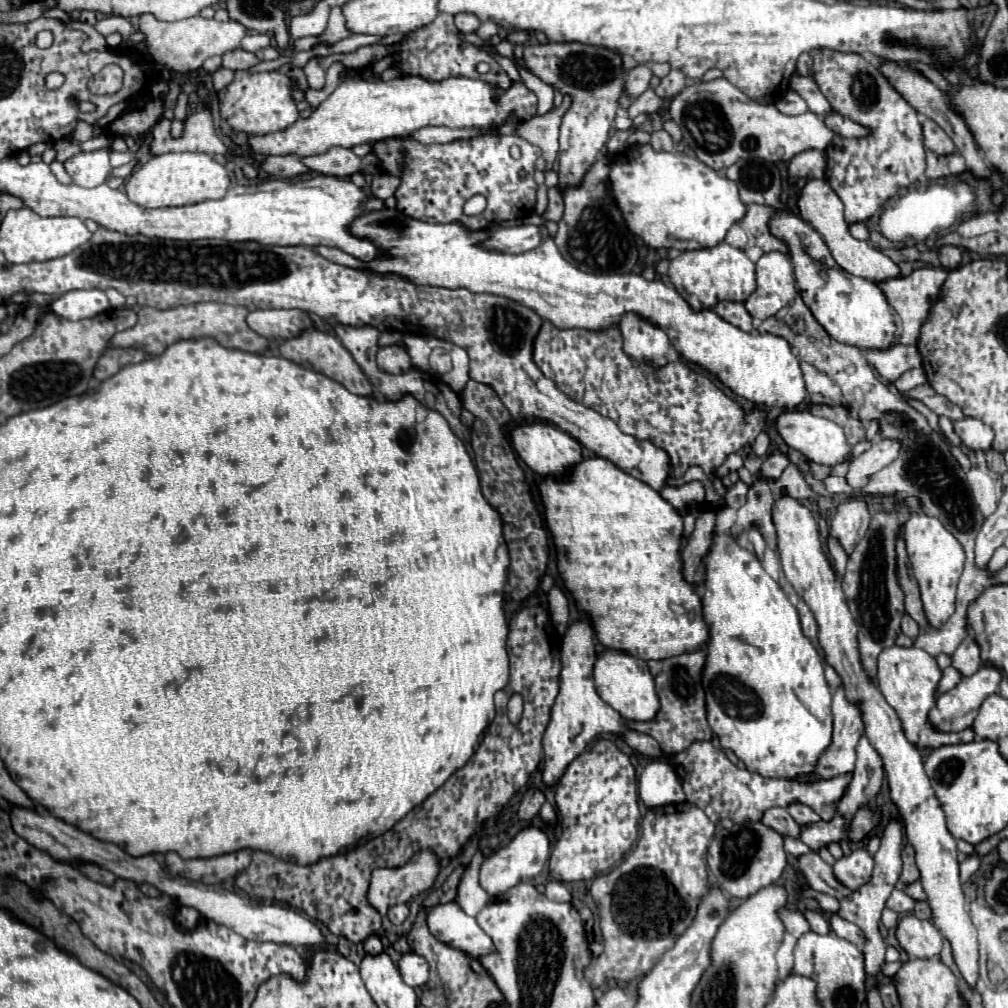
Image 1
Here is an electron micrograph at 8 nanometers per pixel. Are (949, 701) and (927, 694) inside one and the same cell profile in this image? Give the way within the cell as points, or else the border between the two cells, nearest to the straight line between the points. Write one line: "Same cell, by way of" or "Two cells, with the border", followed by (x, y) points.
Two cells, with the border (940, 694), (935, 708), (932, 708), (928, 716), (936, 730), (961, 732), (966, 728), (972, 727)

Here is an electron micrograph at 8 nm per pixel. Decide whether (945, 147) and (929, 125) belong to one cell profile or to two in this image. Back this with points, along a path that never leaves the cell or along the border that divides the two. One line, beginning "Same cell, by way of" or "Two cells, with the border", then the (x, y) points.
Same cell, by way of (931, 137)

